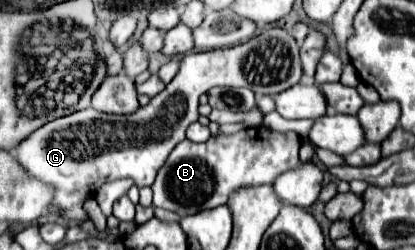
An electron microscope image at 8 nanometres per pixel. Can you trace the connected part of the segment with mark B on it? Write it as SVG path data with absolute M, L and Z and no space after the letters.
M251 127L233 135L211 137L205 143L191 143L185 139L171 151L151 185L153 207L163 207L183 219L225 205L235 191L273 183L281 173L295 169L299 165L299 147L301 139L297 133L281 135L265 127Z

